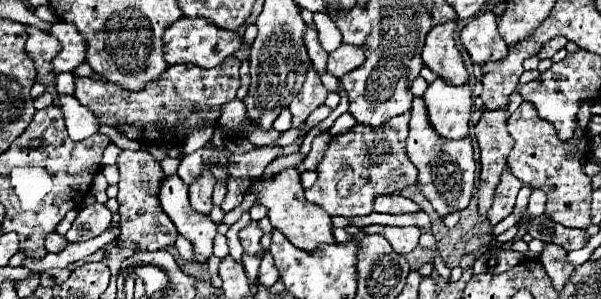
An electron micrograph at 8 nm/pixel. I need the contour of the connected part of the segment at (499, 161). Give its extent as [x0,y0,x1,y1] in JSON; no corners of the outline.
[473,109,513,215]

